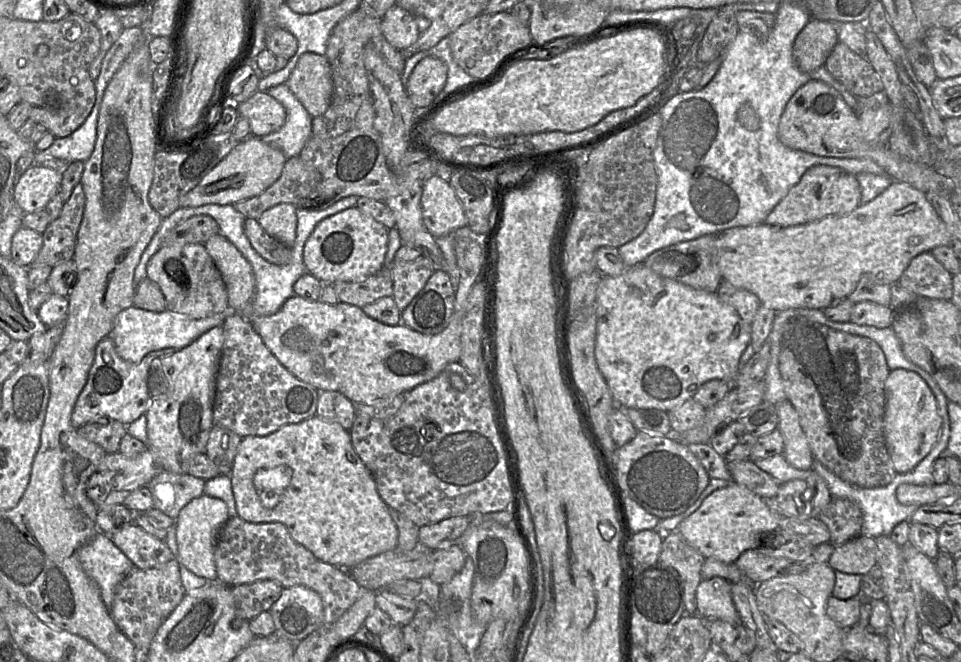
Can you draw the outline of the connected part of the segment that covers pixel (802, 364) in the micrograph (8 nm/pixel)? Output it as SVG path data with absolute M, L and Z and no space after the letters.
M799 308L776 311L770 331L773 331L773 340L779 341L782 335L778 366L784 391L799 416L813 458L855 487L877 488L891 483L896 471L886 447L883 428L884 385L890 369L879 345L868 337L834 330L813 321Z

